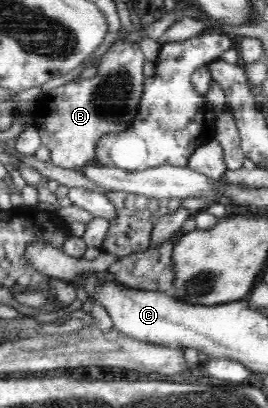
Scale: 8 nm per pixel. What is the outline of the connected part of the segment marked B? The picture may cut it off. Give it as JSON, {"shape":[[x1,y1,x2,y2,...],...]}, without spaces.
{"shape":[[118,37,107,52,95,65,97,73,92,78,76,78,42,94,35,102,32,125,38,130,42,144,50,150,50,163,54,167,70,170,81,170,95,161,95,144,100,137,108,133,127,132,131,120,134,119,139,100,142,99,143,83,146,79,142,74,142,66,146,63,144,53,137,42,126,41,126,37]]}

